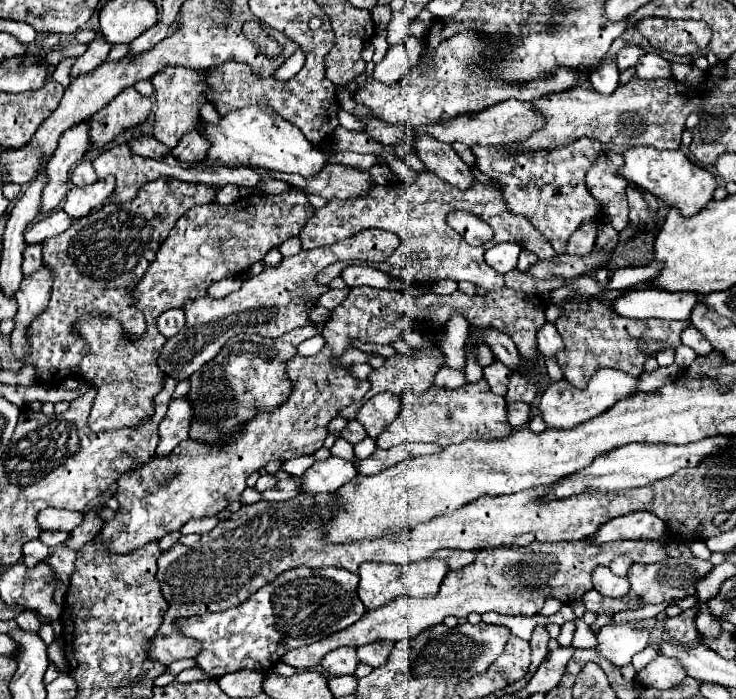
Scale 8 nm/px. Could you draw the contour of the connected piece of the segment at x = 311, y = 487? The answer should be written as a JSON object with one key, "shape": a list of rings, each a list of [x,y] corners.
{"shape":[[[331,455],[325,461],[313,463],[313,467],[309,467],[303,473],[301,491],[313,493],[313,495],[315,493],[333,493],[341,485],[345,485],[349,479],[353,479],[355,475],[357,475],[357,469],[351,461]]]}

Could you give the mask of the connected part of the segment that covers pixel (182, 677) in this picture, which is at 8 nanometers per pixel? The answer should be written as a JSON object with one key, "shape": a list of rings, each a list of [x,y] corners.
{"shape":[[[193,667],[193,669],[185,669],[185,671],[181,671],[181,673],[175,677],[177,683],[193,683],[193,681],[197,681],[197,679],[205,679],[203,671],[197,669],[197,667]]]}

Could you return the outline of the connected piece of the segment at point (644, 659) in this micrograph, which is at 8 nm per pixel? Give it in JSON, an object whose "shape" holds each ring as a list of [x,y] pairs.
{"shape":[[[649,645],[643,651],[634,655],[631,664],[635,667],[635,671],[639,672],[643,667],[655,659],[659,653],[657,649]]]}

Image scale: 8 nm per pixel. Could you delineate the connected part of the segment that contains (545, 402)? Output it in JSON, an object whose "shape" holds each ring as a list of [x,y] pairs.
{"shape":[[[603,367],[599,369],[589,385],[585,389],[577,389],[577,387],[571,387],[565,379],[561,379],[559,383],[551,383],[545,393],[541,395],[541,417],[545,419],[547,427],[555,427],[555,429],[571,429],[583,421],[589,421],[597,415],[601,415],[603,411],[607,411],[609,407],[613,407],[617,401],[621,399],[627,399],[631,395],[635,395],[637,391],[637,383],[639,383],[641,377],[633,377],[625,371],[619,371],[619,369],[609,369],[609,367]]]}

